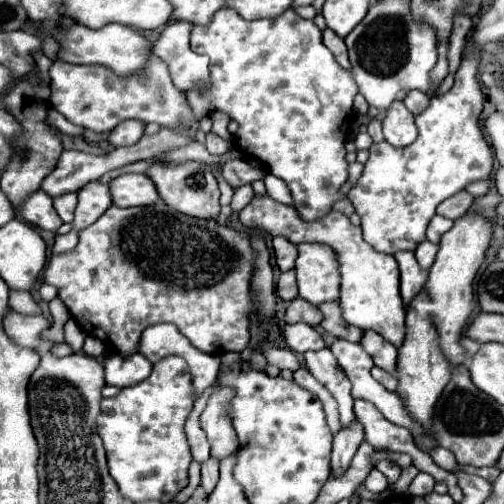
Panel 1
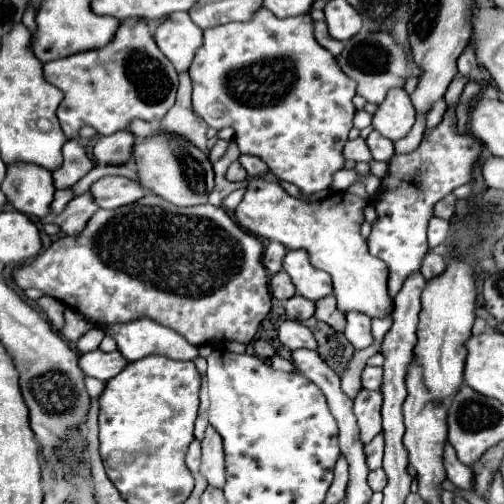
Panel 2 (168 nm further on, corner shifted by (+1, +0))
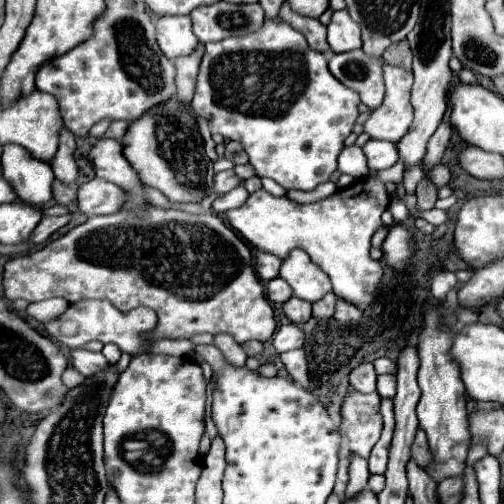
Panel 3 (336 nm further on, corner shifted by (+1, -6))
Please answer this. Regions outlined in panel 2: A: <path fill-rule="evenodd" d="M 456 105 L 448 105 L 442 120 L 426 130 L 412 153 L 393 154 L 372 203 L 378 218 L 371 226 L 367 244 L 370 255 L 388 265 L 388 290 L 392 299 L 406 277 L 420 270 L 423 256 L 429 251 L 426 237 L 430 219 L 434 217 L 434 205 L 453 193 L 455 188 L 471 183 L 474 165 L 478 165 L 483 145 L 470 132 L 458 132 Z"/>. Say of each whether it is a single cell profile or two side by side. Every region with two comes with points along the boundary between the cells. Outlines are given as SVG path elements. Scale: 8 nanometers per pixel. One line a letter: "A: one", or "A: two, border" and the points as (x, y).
A: one

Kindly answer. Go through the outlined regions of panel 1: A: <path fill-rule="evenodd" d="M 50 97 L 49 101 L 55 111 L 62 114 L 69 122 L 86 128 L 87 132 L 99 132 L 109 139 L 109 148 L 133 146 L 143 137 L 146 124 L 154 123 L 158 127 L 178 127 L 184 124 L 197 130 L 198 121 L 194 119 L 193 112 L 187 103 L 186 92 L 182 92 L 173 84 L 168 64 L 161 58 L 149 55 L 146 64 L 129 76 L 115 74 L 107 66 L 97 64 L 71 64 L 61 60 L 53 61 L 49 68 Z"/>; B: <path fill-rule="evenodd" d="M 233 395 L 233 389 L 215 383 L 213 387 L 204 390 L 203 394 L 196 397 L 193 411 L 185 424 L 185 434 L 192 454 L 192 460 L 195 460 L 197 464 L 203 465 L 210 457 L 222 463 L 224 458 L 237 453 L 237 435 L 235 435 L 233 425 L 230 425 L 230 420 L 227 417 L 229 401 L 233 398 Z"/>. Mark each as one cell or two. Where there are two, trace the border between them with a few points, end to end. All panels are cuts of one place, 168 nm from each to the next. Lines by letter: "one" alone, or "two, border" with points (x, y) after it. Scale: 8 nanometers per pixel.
A: two, border (145, 124), (140, 120), (130, 118), (121, 121), (105, 136)
B: two, border (212, 387), (207, 403), (199, 417), (200, 428), (204, 432), (209, 444), (210, 456)

